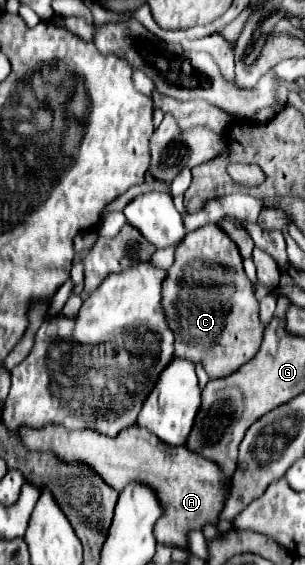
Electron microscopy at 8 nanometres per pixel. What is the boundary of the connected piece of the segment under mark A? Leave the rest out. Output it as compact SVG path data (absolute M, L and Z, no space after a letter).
M138 424L124 428L118 436L106 436L94 428L84 428L70 432L64 426L42 426L28 428L22 426L16 430L22 444L28 450L48 450L54 452L64 462L76 462L90 466L108 486L116 492L122 492L130 482L140 482L154 486L154 492L162 506L162 516L154 524L154 534L160 544L186 548L186 532L200 530L204 524L218 522L218 510L226 496L226 478L218 466L204 456L188 450L186 446L170 446L158 436L150 434Z

